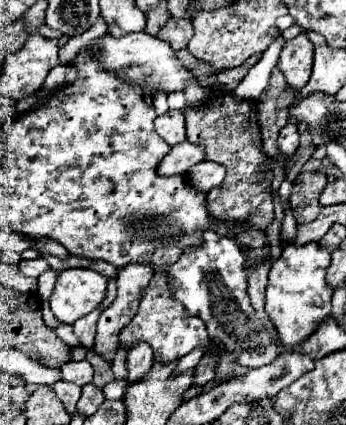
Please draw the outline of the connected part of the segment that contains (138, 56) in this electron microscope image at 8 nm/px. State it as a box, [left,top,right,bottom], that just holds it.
[99,32,195,94]

